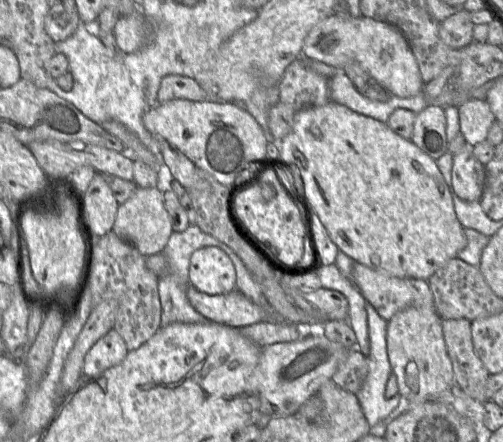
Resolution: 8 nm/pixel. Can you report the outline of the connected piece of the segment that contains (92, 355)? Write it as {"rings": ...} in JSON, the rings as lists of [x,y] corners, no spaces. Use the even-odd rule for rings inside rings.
{"rings":[[[111,329],[100,338],[85,356],[83,376],[94,377],[105,370],[120,364],[127,356],[128,350],[123,338]]]}

